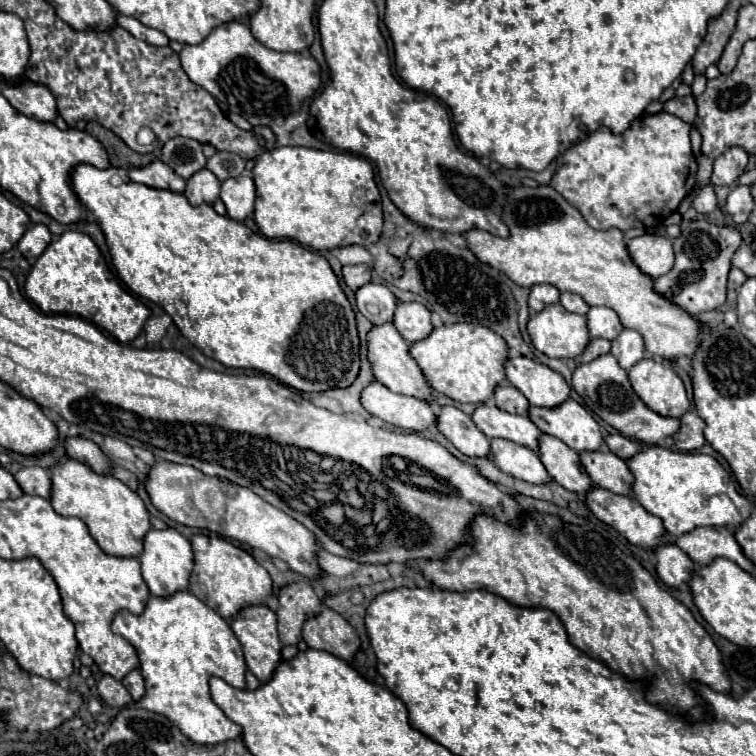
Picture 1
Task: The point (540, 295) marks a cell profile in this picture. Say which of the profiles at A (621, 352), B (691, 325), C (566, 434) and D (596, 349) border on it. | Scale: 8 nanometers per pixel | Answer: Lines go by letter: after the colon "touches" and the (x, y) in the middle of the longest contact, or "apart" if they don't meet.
A: apart
B: touches (547, 283)
C: apart
D: apart

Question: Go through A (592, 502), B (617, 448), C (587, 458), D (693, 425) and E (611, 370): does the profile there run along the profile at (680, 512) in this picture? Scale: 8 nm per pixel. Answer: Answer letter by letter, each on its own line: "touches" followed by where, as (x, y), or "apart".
A: touches (652, 514)
B: touches (635, 453)
C: touches (632, 476)
D: touches (686, 451)
E: touches (652, 444)

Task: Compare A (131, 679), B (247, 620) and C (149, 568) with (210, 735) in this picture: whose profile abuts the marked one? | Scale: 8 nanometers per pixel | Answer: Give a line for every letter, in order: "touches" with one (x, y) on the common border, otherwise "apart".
A: touches (143, 685)
B: touches (239, 644)
C: touches (169, 594)

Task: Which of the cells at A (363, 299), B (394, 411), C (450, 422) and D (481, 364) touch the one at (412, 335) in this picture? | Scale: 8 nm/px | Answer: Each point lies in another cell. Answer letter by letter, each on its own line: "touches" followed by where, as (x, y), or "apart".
A: touches (394, 310)
B: apart
C: apart
D: touches (425, 337)

